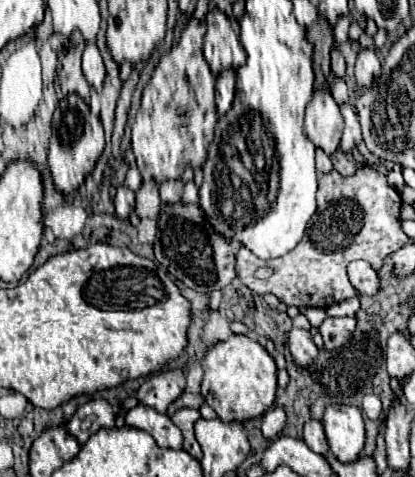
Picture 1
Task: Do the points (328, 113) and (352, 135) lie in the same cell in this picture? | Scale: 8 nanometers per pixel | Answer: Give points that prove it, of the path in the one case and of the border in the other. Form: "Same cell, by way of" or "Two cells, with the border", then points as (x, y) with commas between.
Two cells, with the border (339, 106), (340, 113), (342, 114), (345, 123), (339, 150)

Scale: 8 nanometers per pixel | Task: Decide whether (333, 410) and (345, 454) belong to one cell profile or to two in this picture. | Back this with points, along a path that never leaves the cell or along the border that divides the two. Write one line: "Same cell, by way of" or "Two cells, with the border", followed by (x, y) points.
Same cell, by way of (345, 432)

